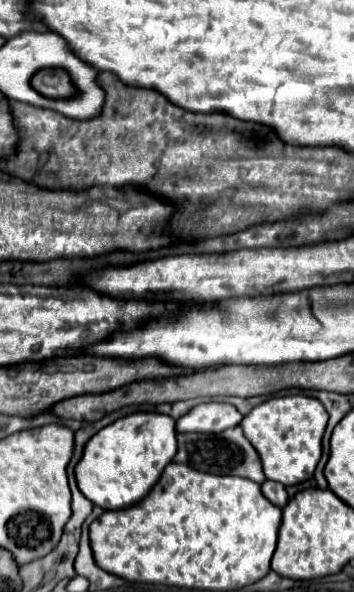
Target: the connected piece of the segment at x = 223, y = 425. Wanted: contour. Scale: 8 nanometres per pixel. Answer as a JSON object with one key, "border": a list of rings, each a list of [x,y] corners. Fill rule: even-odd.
{"border":[[[201,403],[177,419],[177,433],[221,433],[237,427],[243,415],[229,403]]]}

